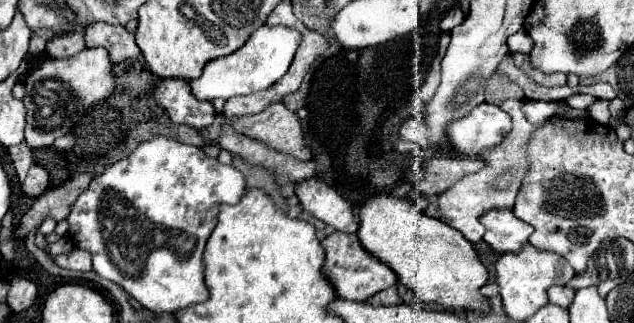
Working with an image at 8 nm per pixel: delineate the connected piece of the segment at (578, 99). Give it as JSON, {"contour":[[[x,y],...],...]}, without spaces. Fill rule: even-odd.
{"contour":[[[574,94],[574,96],[570,96],[570,98],[566,100],[566,104],[568,104],[570,108],[576,108],[576,110],[588,110],[594,102],[596,102],[596,98],[590,96],[590,94]]]}

